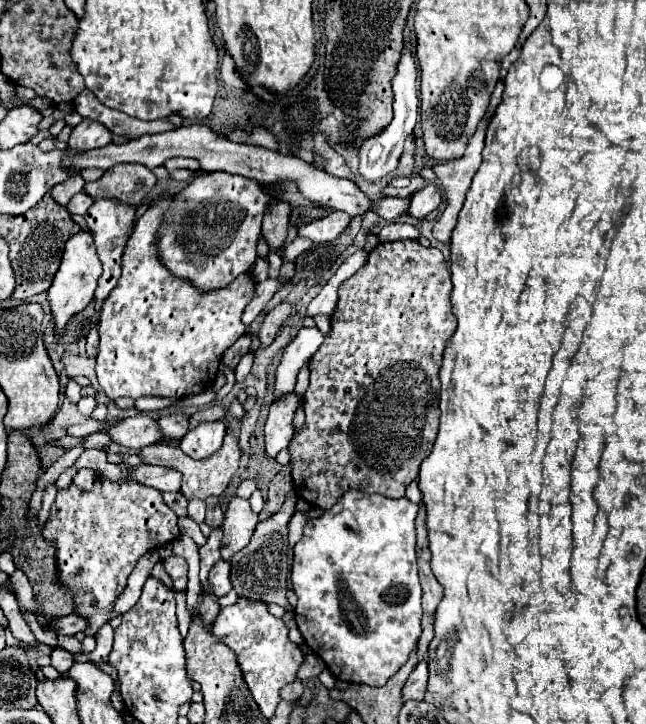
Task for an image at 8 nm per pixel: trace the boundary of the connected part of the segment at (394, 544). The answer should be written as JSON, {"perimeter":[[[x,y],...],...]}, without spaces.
{"perimeter":[[[348,490],[348,494],[344,494],[330,510],[304,526],[302,540],[294,546],[290,578],[298,596],[294,608],[298,630],[302,632],[304,642],[340,680],[384,686],[390,676],[406,664],[410,652],[416,648],[422,634],[422,588],[414,552],[416,514],[418,504],[412,504],[408,498],[392,500],[380,494],[368,496],[360,490]]]}

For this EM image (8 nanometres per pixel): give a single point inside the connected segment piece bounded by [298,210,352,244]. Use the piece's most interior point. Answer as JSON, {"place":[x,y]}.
{"place":[326,229]}

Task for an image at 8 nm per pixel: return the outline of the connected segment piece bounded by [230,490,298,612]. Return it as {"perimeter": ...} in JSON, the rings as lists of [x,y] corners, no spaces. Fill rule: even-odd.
{"perimeter":[[[290,490],[286,494],[286,502],[280,508],[280,512],[274,514],[272,518],[268,518],[266,522],[260,522],[254,528],[250,544],[232,556],[232,560],[230,560],[232,586],[236,588],[240,598],[274,602],[274,604],[282,606],[286,612],[290,612],[290,604],[286,598],[286,590],[288,590],[288,584],[286,584],[286,580],[288,580],[288,552],[286,550],[288,550],[288,522],[294,514],[296,500],[298,498],[296,498],[294,490]]]}

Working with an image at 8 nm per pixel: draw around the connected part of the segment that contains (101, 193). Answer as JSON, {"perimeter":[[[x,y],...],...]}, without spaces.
{"perimeter":[[[136,166],[132,170],[108,170],[100,180],[88,182],[84,192],[92,198],[118,200],[122,204],[138,204],[156,184],[156,176],[146,166]]]}

